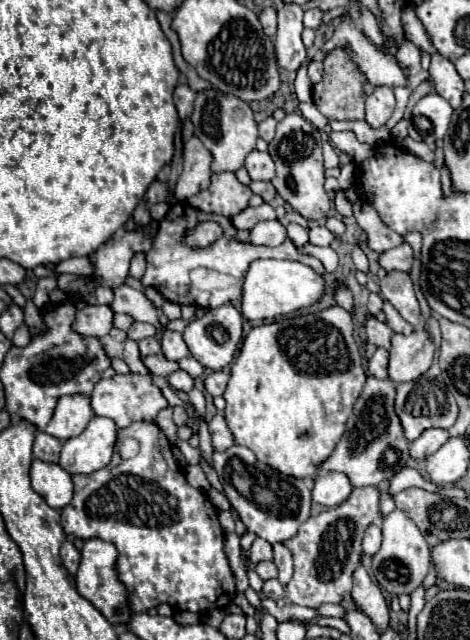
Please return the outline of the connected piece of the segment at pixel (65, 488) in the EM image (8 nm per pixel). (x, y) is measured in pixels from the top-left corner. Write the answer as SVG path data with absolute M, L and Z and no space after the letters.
M35 459L31 463L31 485L53 509L65 507L73 497L71 475L55 463Z

